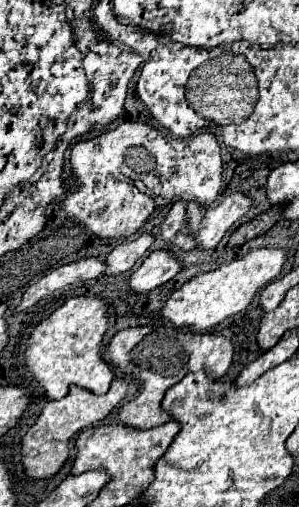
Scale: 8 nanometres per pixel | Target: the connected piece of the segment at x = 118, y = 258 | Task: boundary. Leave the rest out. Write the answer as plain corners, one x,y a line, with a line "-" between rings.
144,233
144,235
138,235
132,241
116,245
106,257
104,275
118,275
118,273
130,271
138,263
138,259
142,259
146,255
146,251
150,249
152,243
154,243
154,237

